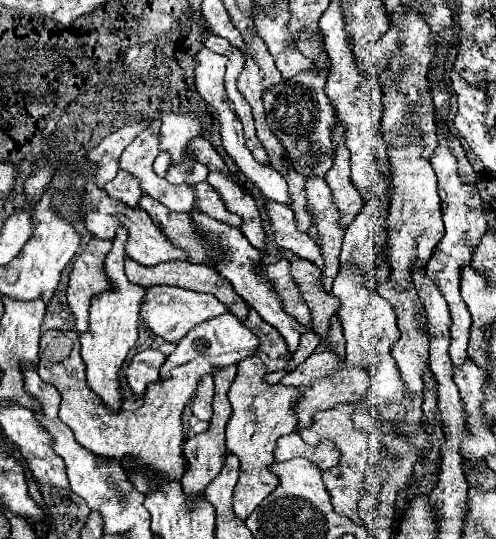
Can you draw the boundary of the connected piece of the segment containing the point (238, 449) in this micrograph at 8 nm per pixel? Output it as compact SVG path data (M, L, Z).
M253 308L247 316L247 322L243 322L243 324L259 338L259 352L255 352L255 356L243 358L237 364L239 370L237 370L237 376L229 390L233 414L231 414L231 420L227 422L227 434L225 434L227 448L241 462L241 476L239 476L239 482L235 486L235 496L233 496L235 514L241 520L245 520L261 504L261 500L267 498L279 484L279 478L273 476L273 472L269 470L269 464L275 462L273 450L275 450L277 438L291 434L297 426L295 414L293 414L293 404L301 396L299 390L293 386L281 386L281 384L269 386L263 382L263 376L267 372L283 370L291 358L283 336L279 336L279 332L275 332L275 328L271 328L271 324L267 324Z

